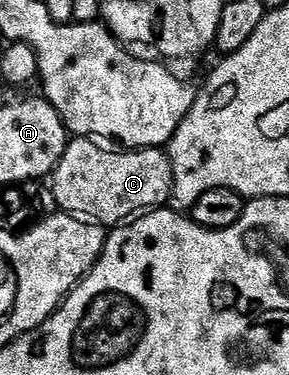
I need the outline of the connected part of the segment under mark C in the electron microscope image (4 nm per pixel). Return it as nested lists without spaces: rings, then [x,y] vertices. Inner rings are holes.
[[[71,138],[60,163],[50,176],[53,197],[61,212],[81,216],[104,227],[117,227],[143,211],[165,206],[171,202],[174,192],[174,168],[170,156],[163,148],[144,150],[110,151],[100,147],[93,138]]]

